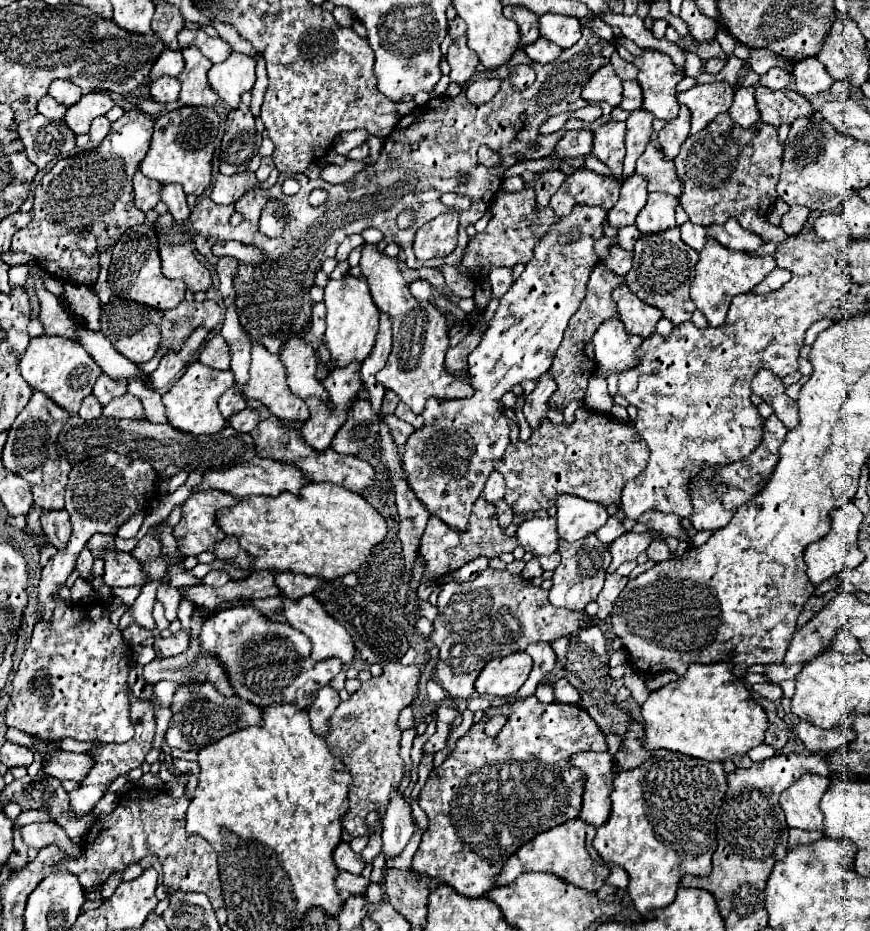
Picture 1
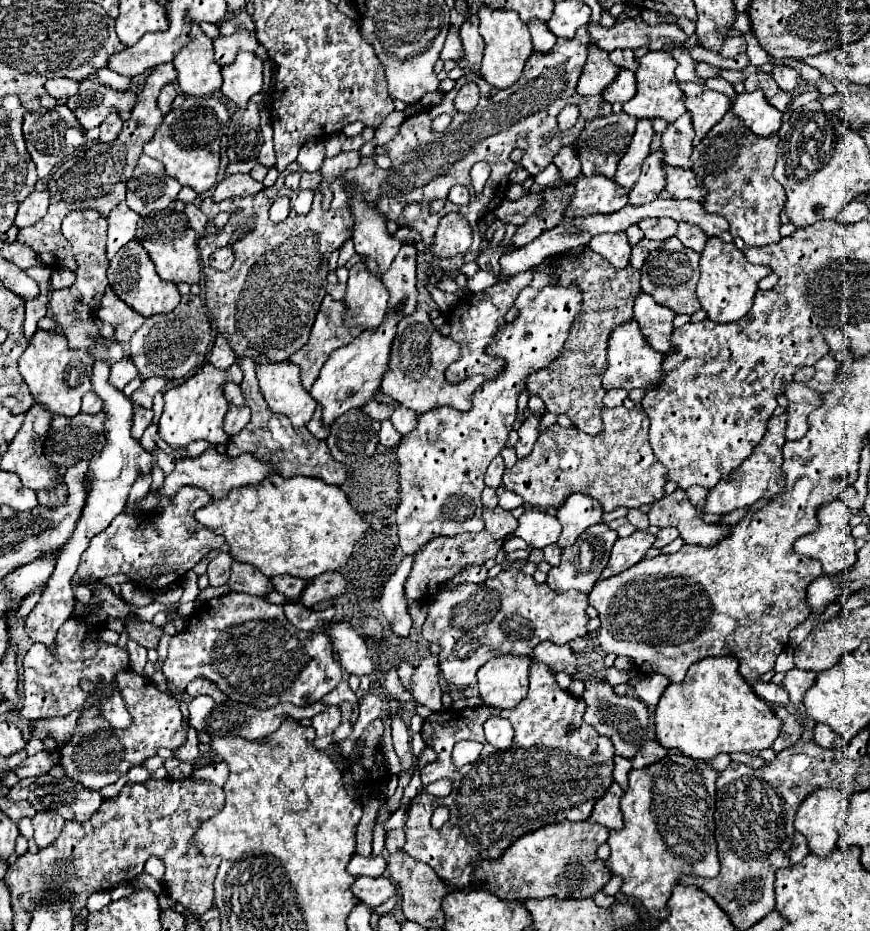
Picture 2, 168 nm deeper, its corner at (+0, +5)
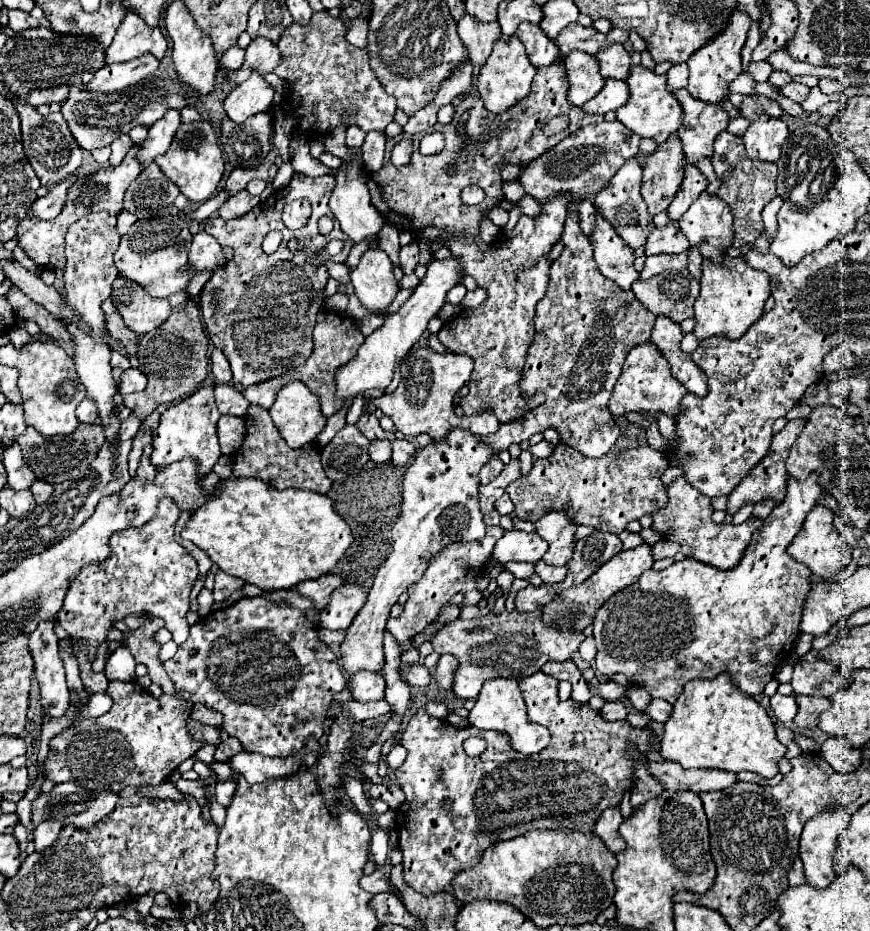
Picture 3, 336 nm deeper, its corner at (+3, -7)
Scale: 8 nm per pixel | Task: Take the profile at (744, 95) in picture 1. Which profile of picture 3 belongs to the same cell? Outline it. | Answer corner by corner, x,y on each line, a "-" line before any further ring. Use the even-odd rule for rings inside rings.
759,115
757,121
749,123
743,133
743,145
749,159
759,161
777,161
781,145
787,137
787,123
767,115

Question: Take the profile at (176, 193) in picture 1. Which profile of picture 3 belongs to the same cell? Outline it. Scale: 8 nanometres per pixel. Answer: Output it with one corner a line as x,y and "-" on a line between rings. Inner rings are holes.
199,231
193,235
191,247
189,247
189,265
197,271
201,269
213,269
215,265
223,265
223,253
221,245
209,235
207,231

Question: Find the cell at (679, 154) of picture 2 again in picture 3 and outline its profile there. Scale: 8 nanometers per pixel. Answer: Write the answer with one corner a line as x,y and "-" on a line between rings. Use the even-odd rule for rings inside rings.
685,161
685,169
683,169
683,183
679,185
679,191
675,195
675,199
671,201
669,217
675,221
679,219
687,207
697,199
699,193
703,193
707,187
707,179
699,173
699,169
695,165
691,165
689,161

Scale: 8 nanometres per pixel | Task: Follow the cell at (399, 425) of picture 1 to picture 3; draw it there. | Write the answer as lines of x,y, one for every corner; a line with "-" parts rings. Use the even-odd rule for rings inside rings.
387,439
371,441
369,457
371,457
375,463
385,463
385,461
389,461
389,457
391,457
391,441
387,441

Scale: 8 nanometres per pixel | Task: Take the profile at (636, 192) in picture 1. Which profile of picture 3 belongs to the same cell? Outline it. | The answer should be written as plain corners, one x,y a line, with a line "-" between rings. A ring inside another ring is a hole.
677,133
661,143
655,153
647,155
643,165
641,195
651,215
665,211
673,201
683,179
683,157
685,153

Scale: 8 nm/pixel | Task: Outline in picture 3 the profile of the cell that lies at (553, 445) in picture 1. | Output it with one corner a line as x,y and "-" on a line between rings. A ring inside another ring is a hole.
627,423
625,431
619,435
615,447
605,457
589,459
583,453
567,447
565,443
559,443
549,457
535,459
531,471
507,487
507,495
515,503
517,517
523,521
537,521
553,509
555,511
563,509
579,525
591,525
599,531
609,531
609,533
619,535
621,531
625,531
629,521
641,519
643,515
651,515
667,505
667,489
661,483
661,475
667,467
669,467
669,463
667,463
665,453
653,449
647,443
647,429
641,429
637,423

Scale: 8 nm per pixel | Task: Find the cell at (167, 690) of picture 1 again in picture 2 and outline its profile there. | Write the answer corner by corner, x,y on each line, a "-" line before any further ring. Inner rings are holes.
230,591
218,599
210,599
194,609
188,625
170,639
168,657
164,661
164,675
168,683
184,689
192,679
210,679
232,701
254,705
256,709
270,709
278,703
290,701
294,705
312,705
342,681
342,667
332,649
332,641
324,633
310,633
296,629
284,615
284,607
268,603
264,597

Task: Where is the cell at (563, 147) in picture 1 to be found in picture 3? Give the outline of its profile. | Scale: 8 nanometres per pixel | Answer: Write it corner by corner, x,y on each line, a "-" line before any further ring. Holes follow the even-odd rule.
557,195
555,199
549,199
547,203
543,203
543,211
539,213
539,219
525,219
523,215
519,217
517,225
507,233
505,241
495,241
487,253
483,253
475,243
467,243
467,241
451,241
451,253
453,257
457,257
463,263
463,269
467,275
471,275
479,287
485,287
489,297
485,303
481,303
475,309
463,309
457,317
453,317
451,321
447,321
441,331
437,333
439,341
453,353
465,353
475,361
475,367
471,371
471,379
469,379
469,393
461,399
461,409
465,415
473,415
477,413
481,407
489,407
493,409
493,413
497,415
497,419
501,423
513,421
517,417
521,417
525,411
529,411
531,407
537,407
539,403
543,403
543,395
535,395
531,401
525,401
521,397
519,391
519,377
521,377
521,369
525,363
525,355
527,355
527,347
533,341
535,335
535,327
533,327
533,317
535,317
535,305
543,299
545,289
547,289
547,281
549,281
549,267
551,263
547,261
547,253
549,249
555,245
555,241
559,241
561,233
563,233
563,223
567,219
567,195

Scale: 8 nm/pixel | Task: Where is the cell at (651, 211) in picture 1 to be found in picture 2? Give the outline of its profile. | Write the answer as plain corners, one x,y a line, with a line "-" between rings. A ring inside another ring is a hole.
642,219
638,225
644,231
646,239
656,239
656,241
666,241
676,235
678,223
674,219

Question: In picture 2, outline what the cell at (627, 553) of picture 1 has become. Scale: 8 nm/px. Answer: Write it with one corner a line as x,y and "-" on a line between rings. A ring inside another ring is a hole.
634,531
630,537
626,539
618,539
612,547
612,553
610,553
610,559
608,559
608,565
606,569
602,571
602,575
598,577
598,581
602,579
608,579
612,575
618,575
626,569
630,569
632,565
640,563
646,555
646,551
652,547
654,543
654,535
650,535
648,531

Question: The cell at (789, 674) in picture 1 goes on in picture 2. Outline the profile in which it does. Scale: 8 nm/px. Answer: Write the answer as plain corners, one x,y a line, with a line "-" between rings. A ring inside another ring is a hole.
792,669
786,673
786,679
782,685
790,693
790,701
798,705
804,701
804,693
814,685
814,681
816,681
816,673

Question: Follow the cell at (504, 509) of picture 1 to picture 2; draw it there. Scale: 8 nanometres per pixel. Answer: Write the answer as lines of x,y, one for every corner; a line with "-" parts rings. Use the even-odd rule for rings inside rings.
500,485
496,491
498,491
498,501
500,501
500,507
504,507
504,509
512,511
512,509
516,509
516,507
524,505
524,499
522,499
520,495
516,495
516,493
508,491
508,489
504,489
504,485

